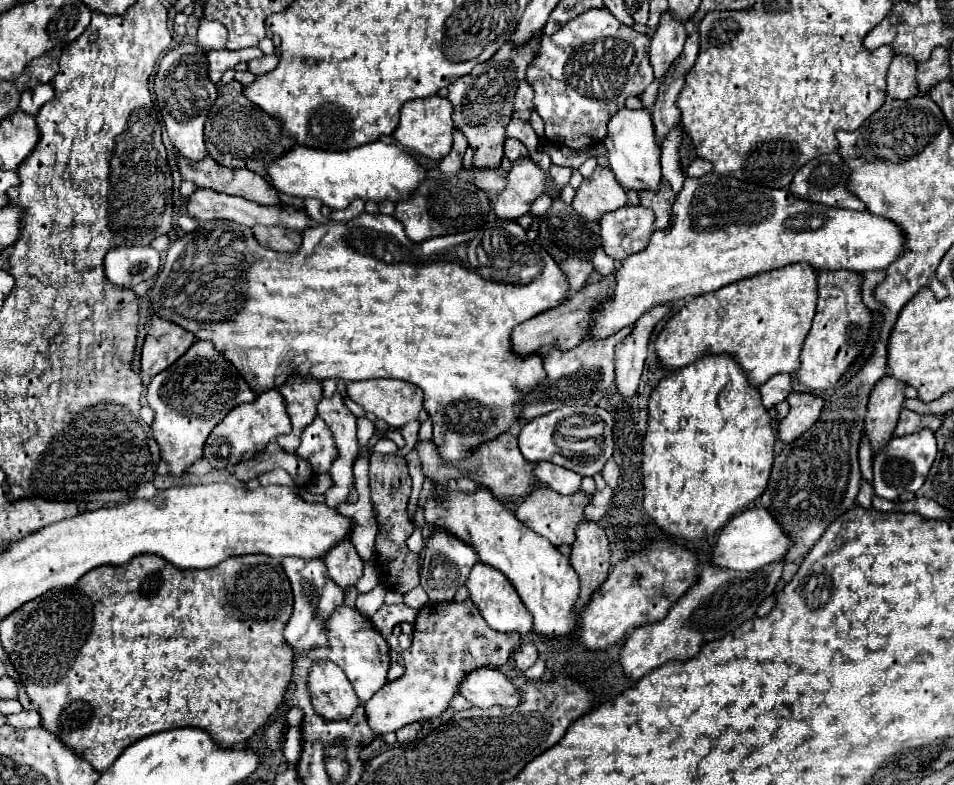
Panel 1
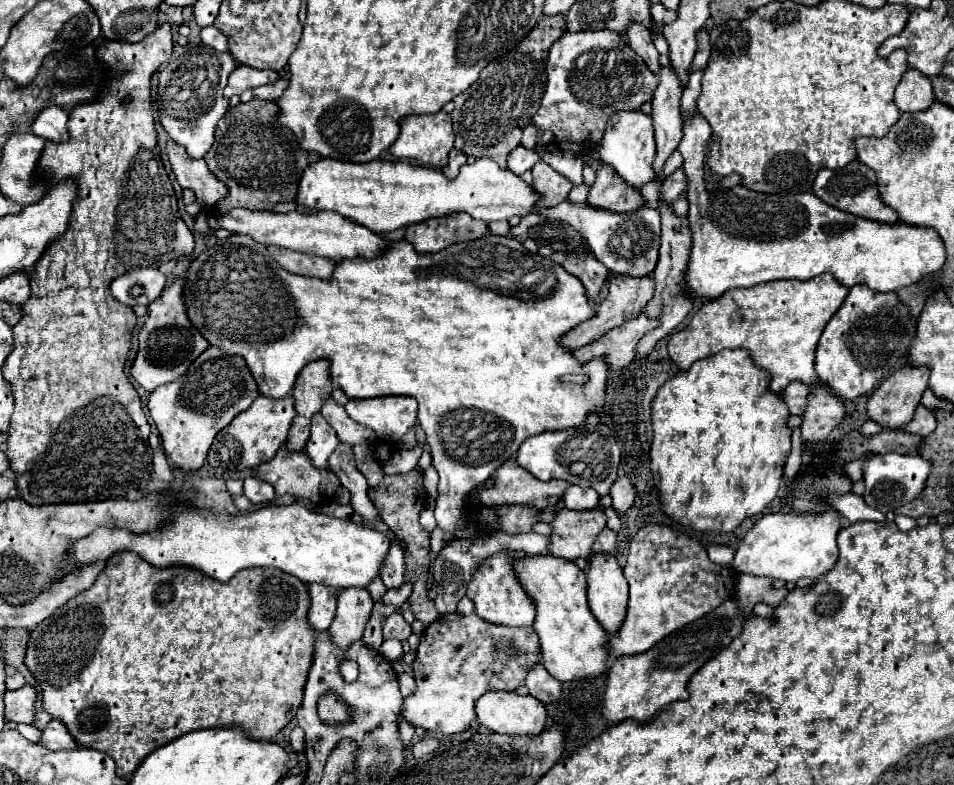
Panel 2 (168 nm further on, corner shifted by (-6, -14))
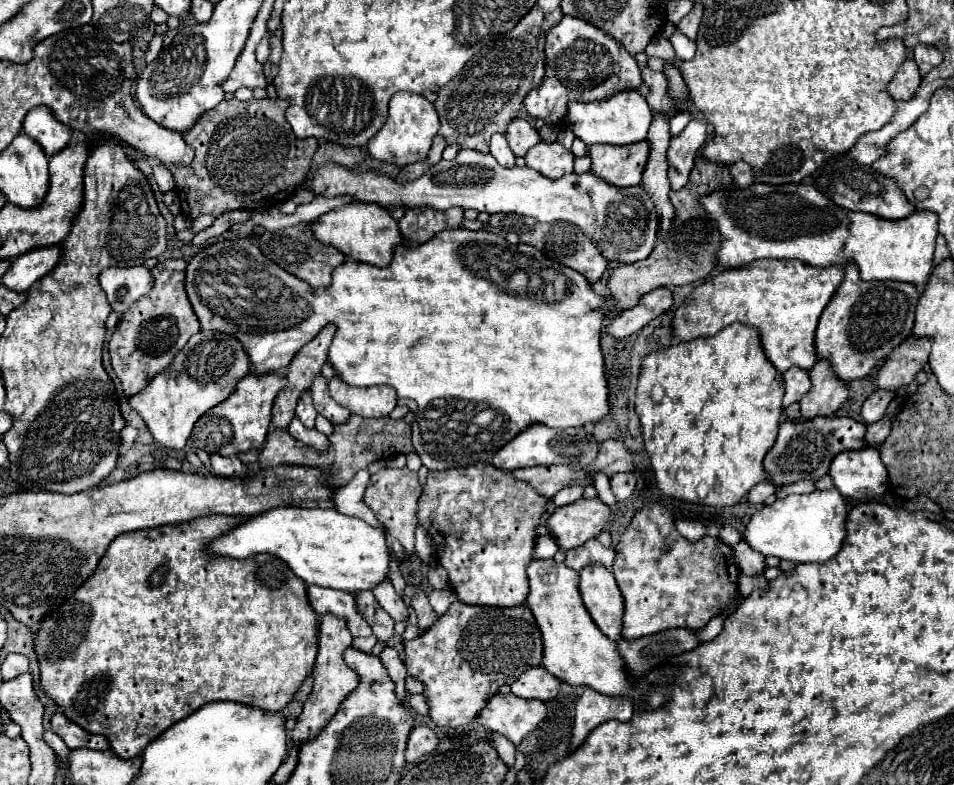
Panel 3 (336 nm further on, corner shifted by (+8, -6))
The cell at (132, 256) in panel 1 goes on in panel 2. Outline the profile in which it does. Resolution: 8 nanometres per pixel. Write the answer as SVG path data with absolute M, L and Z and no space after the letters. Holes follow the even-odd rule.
M156 267L134 269L110 283L110 293L120 303L134 307L134 305L150 305L154 299L160 297L166 285L166 277Z

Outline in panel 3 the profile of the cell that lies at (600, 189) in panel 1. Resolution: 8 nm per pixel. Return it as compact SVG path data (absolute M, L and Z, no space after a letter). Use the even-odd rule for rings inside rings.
M648 141L632 143L628 147L592 145L592 173L616 187L630 187L642 181L642 171L648 159Z

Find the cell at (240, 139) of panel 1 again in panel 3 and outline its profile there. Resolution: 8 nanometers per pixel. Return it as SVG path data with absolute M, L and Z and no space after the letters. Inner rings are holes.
M228 99L218 103L214 109L202 113L200 119L188 131L182 133L184 141L196 151L190 165L176 165L172 171L184 217L188 219L196 219L198 215L218 217L232 209L260 211L290 199L290 195L302 185L304 175L310 169L310 159L318 147L318 141L314 137L296 139L292 135L292 129L284 117L286 107L288 103L284 99L250 99L250 101Z

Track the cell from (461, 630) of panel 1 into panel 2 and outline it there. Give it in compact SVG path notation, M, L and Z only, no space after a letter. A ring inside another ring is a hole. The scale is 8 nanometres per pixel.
M452 613L450 617L444 615L440 617L438 621L430 623L424 631L422 631L422 637L420 637L420 645L418 645L418 651L416 651L416 661L414 661L414 679L416 679L416 691L404 699L404 707L402 707L402 719L406 719L412 727L422 727L426 731L432 731L432 733L438 733L438 735L454 735L454 733L460 733L464 729L470 727L470 723L476 719L476 713L474 713L474 703L478 701L478 697L482 697L486 691L494 691L494 689L502 689L502 691L514 691L518 685L524 685L524 679L526 679L526 671L534 665L534 663L540 663L540 647L538 647L538 635L534 633L532 627L520 627L520 629L514 629L514 627L494 627L492 623L486 623L484 619L478 619L478 615L460 615L460 613Z

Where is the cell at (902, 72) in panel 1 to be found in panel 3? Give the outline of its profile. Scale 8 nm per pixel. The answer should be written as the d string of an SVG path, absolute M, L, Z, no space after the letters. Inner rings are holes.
M908 59L898 69L894 79L888 83L888 93L896 101L908 101L908 99L912 99L912 95L914 95L916 87L920 85L920 81L922 81L922 77L920 77L920 71L918 71L916 63L912 59Z

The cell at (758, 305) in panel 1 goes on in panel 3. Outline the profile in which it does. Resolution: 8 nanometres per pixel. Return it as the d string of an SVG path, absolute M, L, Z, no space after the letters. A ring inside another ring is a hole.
M758 259L758 261L752 261L748 267L718 271L716 275L712 275L708 281L704 281L694 289L694 291L704 291L706 301L688 299L684 305L676 309L676 315L672 321L674 335L680 341L690 341L696 337L714 335L724 327L740 321L746 325L754 325L760 331L766 357L772 361L772 365L778 371L786 371L788 367L794 367L794 365L802 369L812 369L812 365L818 361L816 347L814 347L816 325L824 307L828 305L834 291L842 283L842 277L844 277L842 271L844 271L842 267L812 267L798 259Z

